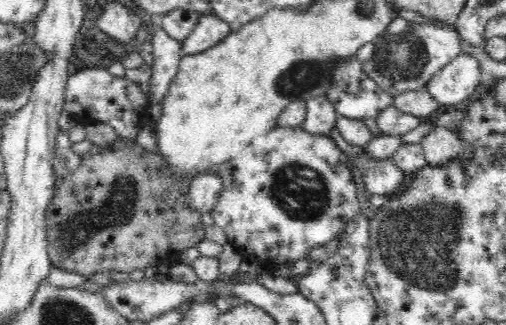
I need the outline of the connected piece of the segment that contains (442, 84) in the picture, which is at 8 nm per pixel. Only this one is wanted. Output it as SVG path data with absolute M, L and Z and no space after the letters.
M462 51L451 63L432 75L425 87L439 105L459 105L476 96L482 80L483 73L477 59Z

